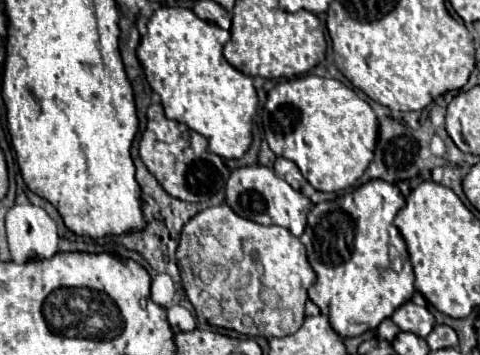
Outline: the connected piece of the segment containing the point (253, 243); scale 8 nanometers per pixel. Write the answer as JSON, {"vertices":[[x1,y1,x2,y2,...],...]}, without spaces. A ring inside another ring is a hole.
{"vertices":[[229,205,207,207,183,227,181,245,177,249,177,265,197,319,215,327,235,329,249,337,269,339,295,333,305,319,307,289,315,283,315,271,307,261,303,243,295,235,277,225,265,227,243,219,233,213]]}

